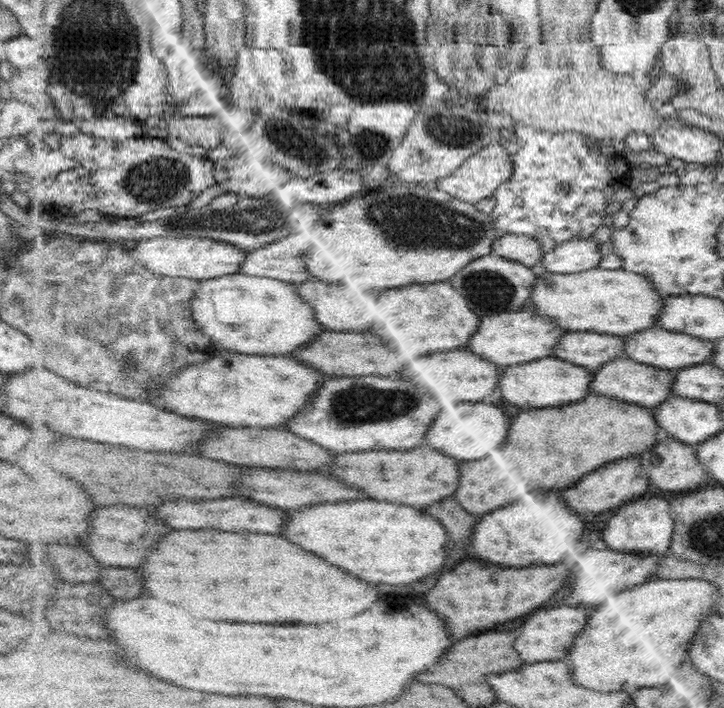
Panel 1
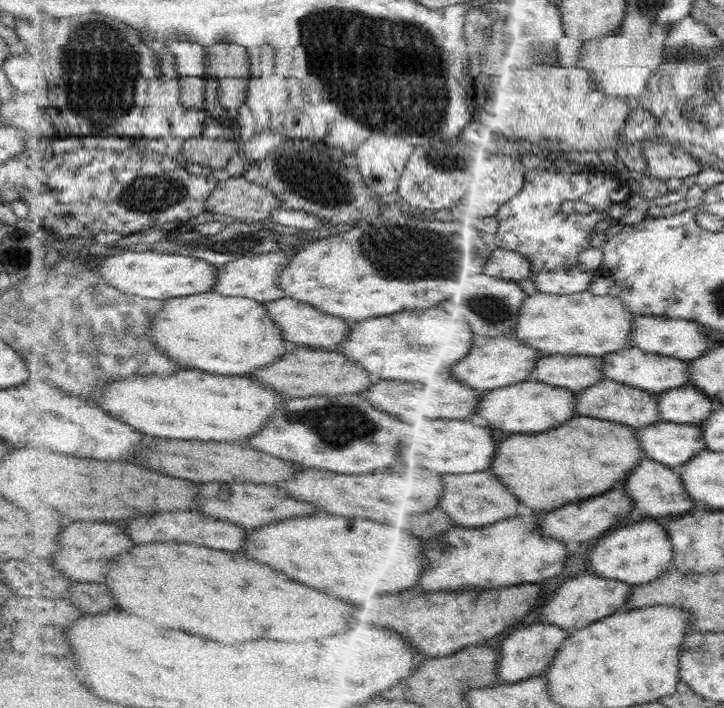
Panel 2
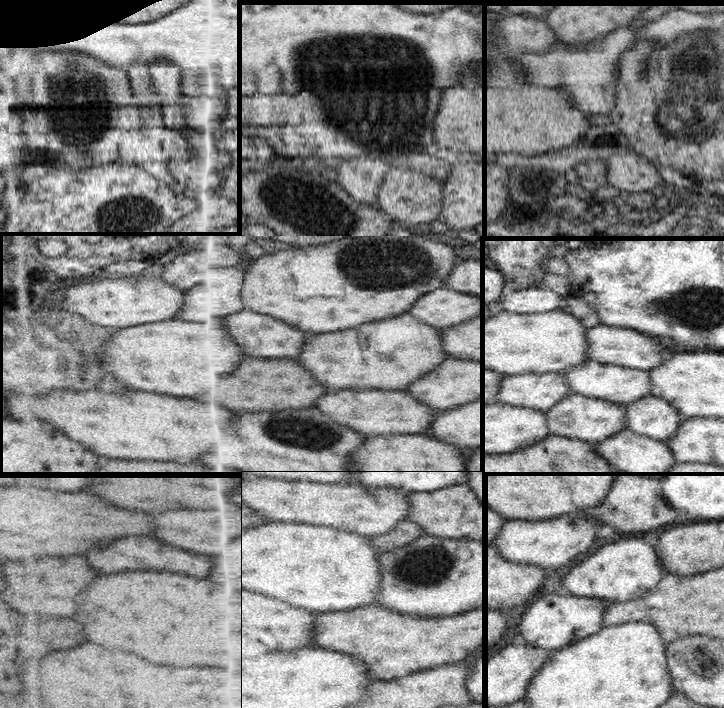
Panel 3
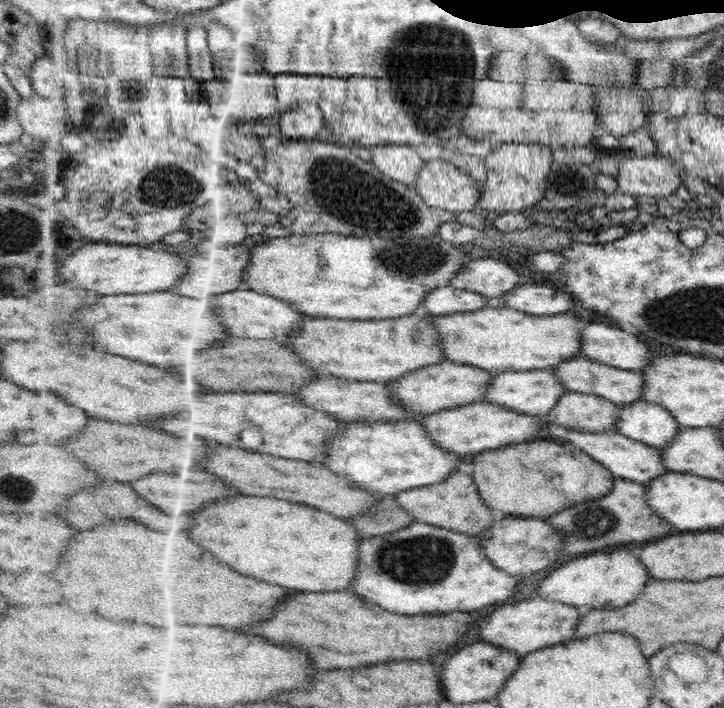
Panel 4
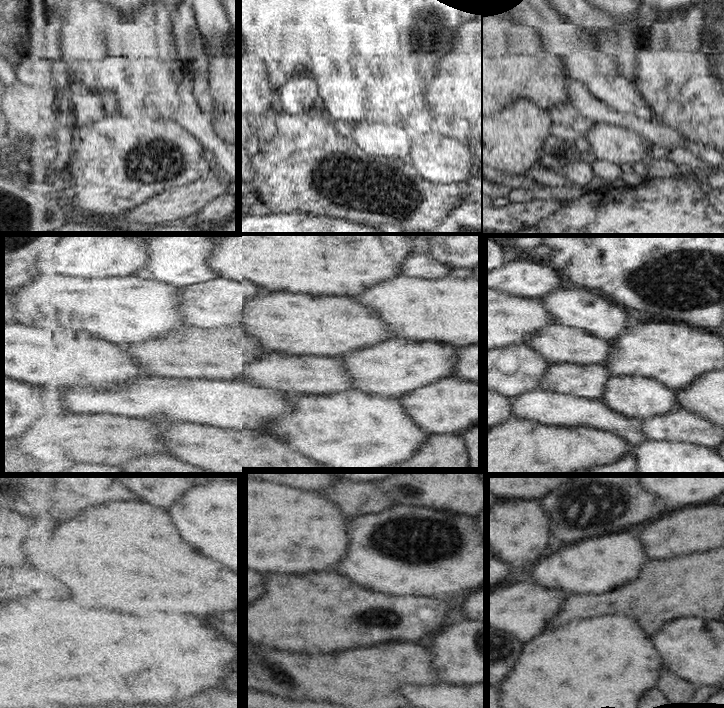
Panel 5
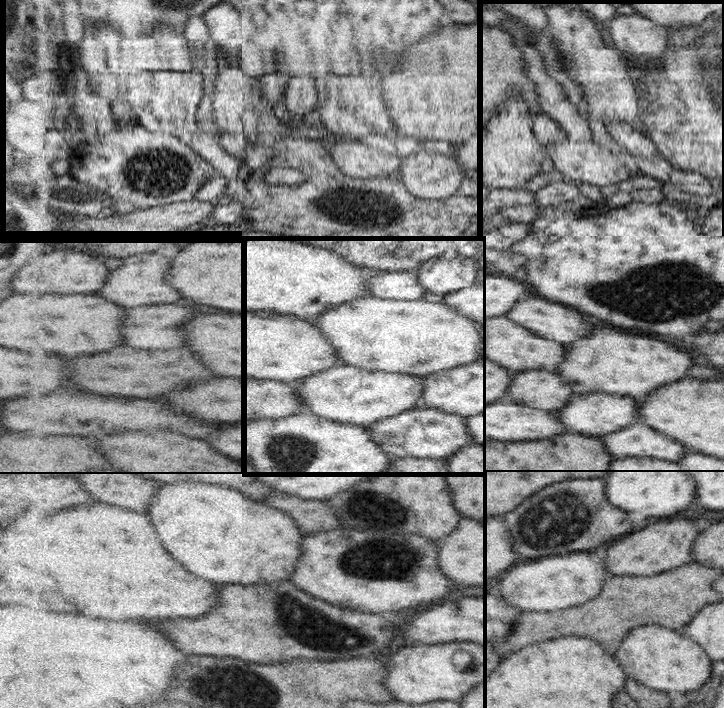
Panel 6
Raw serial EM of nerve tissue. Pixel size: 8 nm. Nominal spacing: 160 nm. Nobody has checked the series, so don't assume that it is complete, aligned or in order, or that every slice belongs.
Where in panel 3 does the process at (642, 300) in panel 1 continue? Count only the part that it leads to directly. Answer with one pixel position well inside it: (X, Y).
(511, 344)

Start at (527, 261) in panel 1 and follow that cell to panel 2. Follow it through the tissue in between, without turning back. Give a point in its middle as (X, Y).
(504, 264)

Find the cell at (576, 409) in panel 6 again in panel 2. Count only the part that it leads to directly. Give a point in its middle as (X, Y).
(690, 405)

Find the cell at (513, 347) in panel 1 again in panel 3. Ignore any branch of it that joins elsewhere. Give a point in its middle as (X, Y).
(456, 383)

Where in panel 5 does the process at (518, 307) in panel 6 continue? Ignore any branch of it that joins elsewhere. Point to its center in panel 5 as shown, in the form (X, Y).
(573, 306)

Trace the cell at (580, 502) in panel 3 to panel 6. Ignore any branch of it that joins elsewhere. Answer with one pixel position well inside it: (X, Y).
(491, 477)

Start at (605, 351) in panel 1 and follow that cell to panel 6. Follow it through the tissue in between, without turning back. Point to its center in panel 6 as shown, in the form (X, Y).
(475, 389)

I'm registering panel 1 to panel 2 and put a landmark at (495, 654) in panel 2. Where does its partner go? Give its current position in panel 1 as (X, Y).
(496, 642)

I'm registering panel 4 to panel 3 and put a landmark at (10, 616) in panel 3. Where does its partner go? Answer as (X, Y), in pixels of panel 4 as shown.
(14, 572)

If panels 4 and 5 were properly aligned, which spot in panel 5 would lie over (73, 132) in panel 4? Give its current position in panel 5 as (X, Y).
(58, 114)

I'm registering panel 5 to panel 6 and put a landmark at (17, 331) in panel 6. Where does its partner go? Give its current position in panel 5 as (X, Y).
(32, 313)

